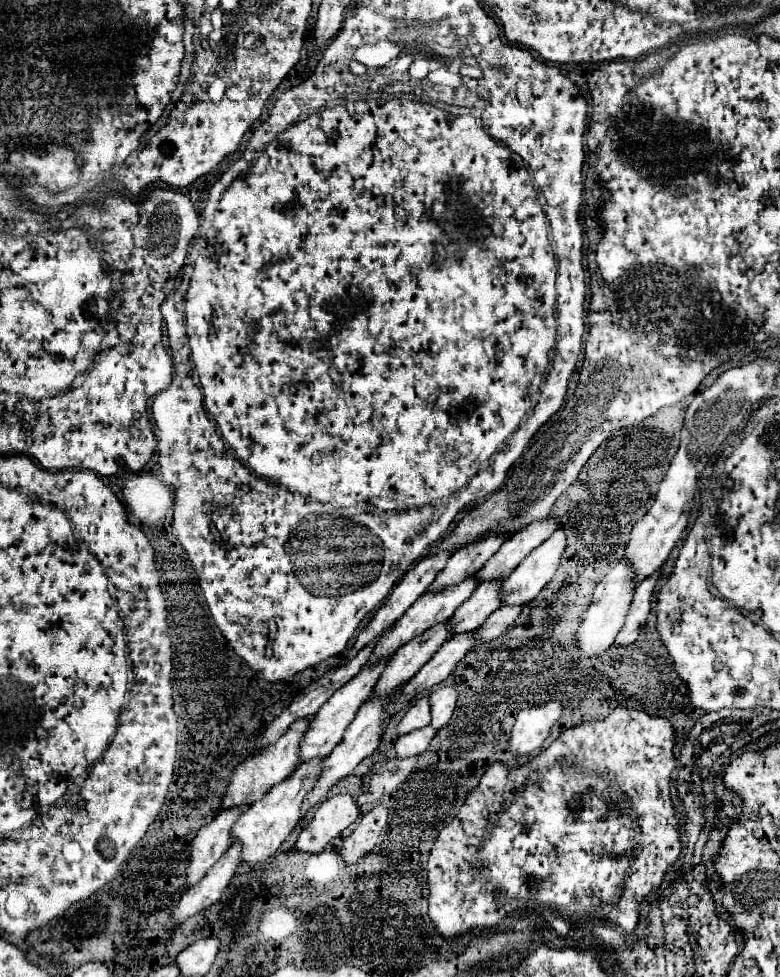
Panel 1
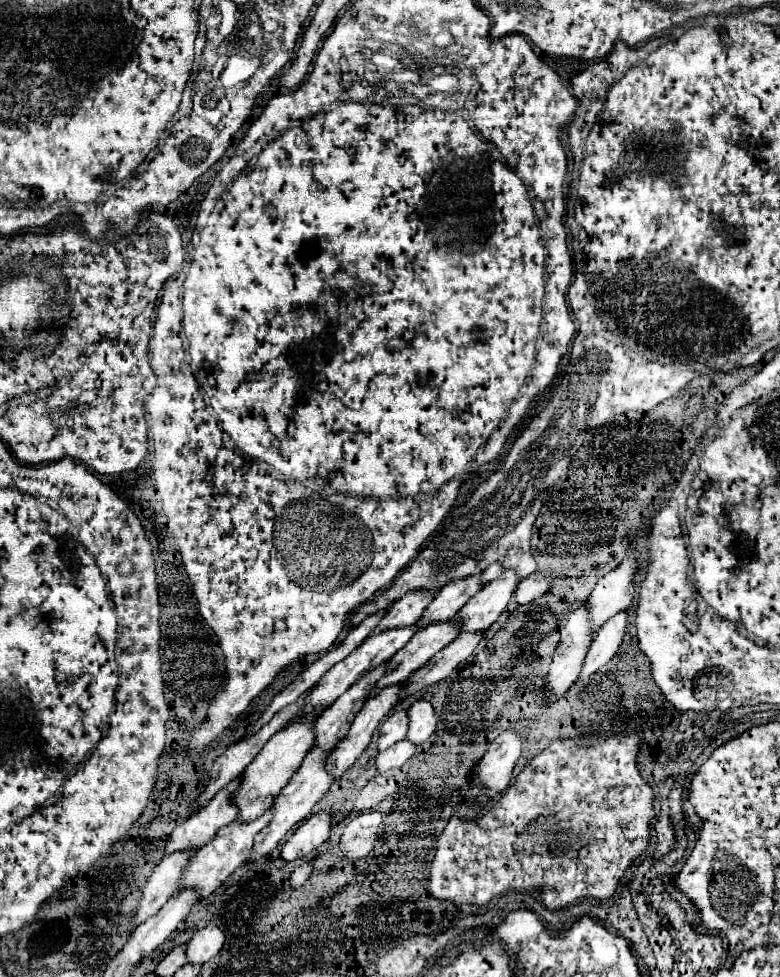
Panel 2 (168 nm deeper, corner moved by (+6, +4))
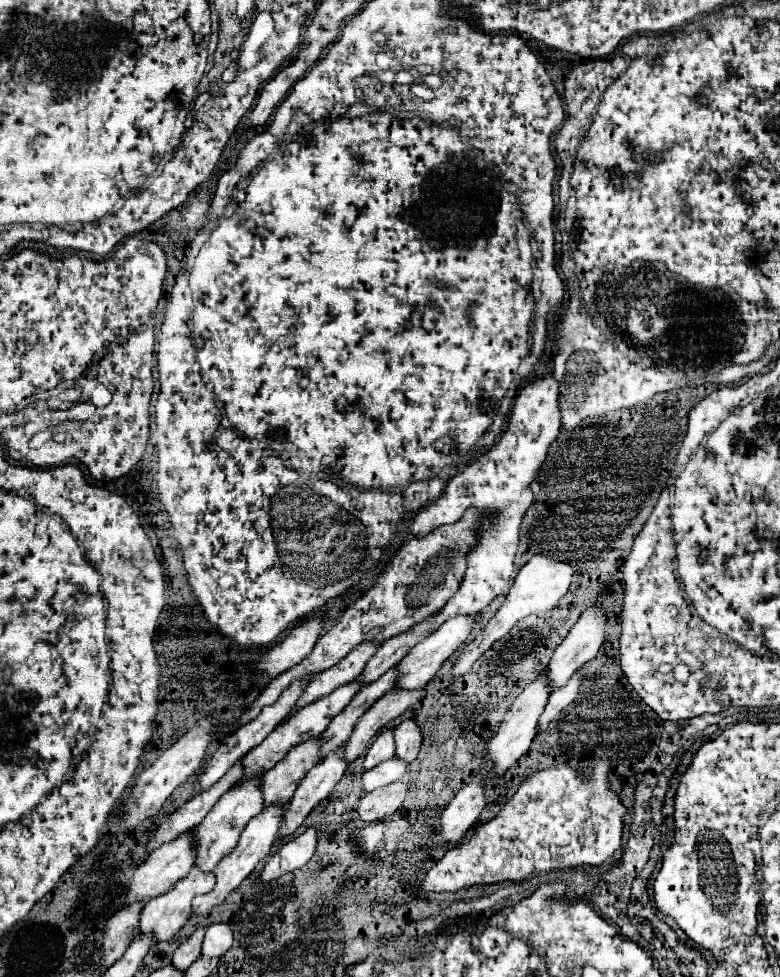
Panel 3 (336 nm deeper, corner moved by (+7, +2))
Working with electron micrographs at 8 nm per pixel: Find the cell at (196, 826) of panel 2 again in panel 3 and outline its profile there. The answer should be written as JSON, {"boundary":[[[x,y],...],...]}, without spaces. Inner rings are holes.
{"boundary":[[[188,830],[188,834],[180,834],[180,838],[176,838],[176,842],[168,842],[168,844],[152,850],[152,854],[146,858],[146,862],[136,868],[132,882],[130,882],[126,902],[150,900],[150,898],[156,898],[156,896],[168,892],[180,878],[184,878],[188,874],[188,870],[194,864],[196,864],[196,850],[192,850],[192,830]]]}

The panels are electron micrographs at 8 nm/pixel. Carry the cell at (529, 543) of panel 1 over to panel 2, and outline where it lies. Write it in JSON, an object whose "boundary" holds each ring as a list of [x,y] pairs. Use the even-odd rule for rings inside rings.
{"boundary":[[[471,576],[469,580],[455,580],[453,584],[447,584],[433,600],[433,604],[429,604],[429,608],[425,608],[423,616],[415,622],[417,628],[427,628],[429,624],[439,624],[439,622],[449,622],[453,620],[453,616],[459,612],[461,604],[465,604],[479,588],[477,588],[477,576]]]}

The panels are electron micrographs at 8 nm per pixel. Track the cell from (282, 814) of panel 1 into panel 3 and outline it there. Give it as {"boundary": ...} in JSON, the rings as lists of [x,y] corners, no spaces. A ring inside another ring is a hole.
{"boundary":[[[194,866],[186,878],[182,878],[180,882],[176,882],[176,886],[172,890],[168,890],[168,894],[162,894],[160,898],[152,898],[146,902],[144,912],[140,916],[140,932],[142,934],[156,932],[156,938],[160,942],[170,940],[192,916],[192,898],[196,898],[200,894],[208,894],[208,890],[212,890],[214,884],[216,884],[216,878],[212,878],[212,872],[202,872],[198,866]]]}

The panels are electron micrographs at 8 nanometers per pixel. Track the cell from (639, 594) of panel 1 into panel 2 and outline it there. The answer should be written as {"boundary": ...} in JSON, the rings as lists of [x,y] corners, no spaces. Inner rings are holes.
{"boundary":[[[619,612],[617,616],[613,616],[613,620],[605,624],[605,628],[601,628],[601,632],[597,632],[585,656],[585,662],[579,674],[581,680],[593,676],[603,664],[607,664],[617,654],[617,648],[625,634],[625,626],[627,626],[627,612]]]}

